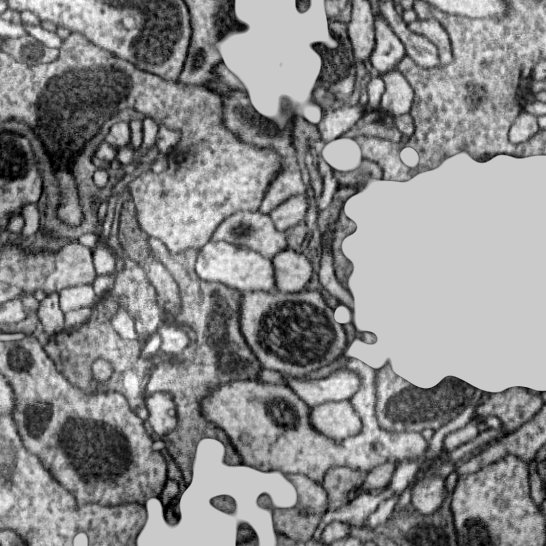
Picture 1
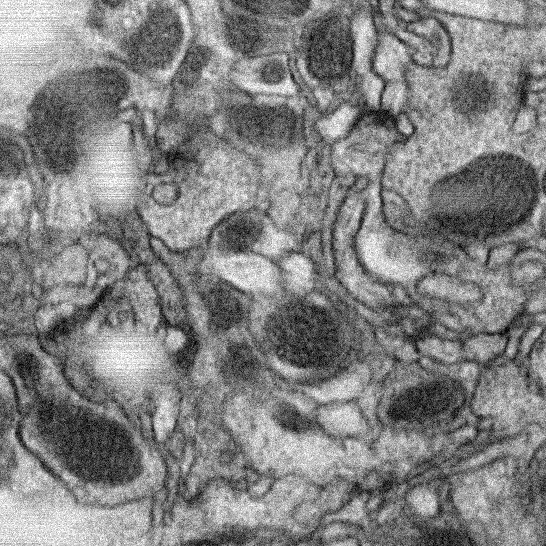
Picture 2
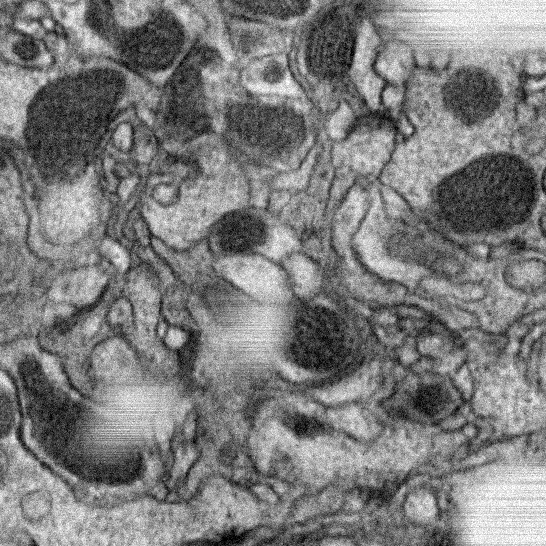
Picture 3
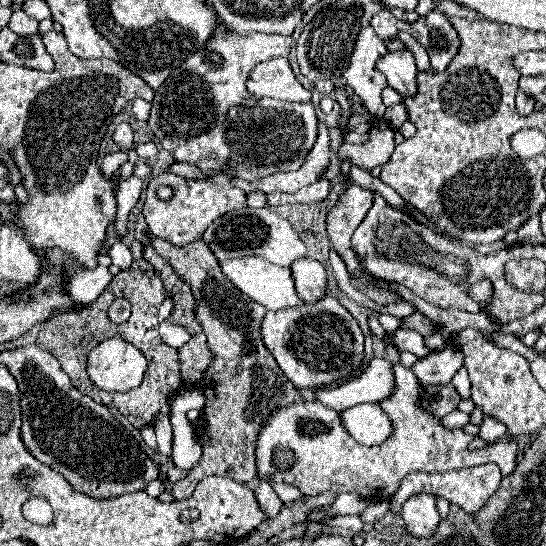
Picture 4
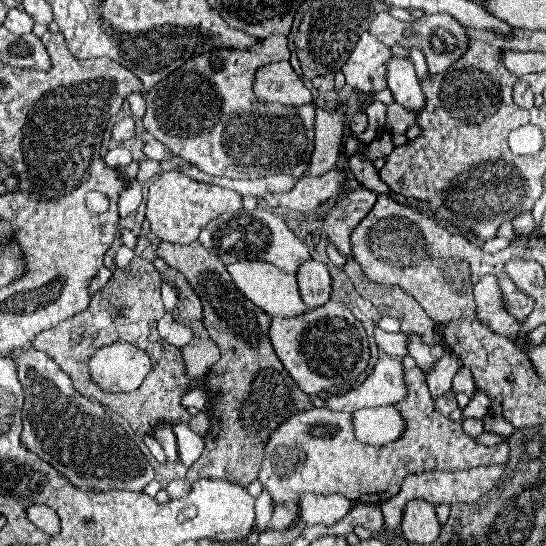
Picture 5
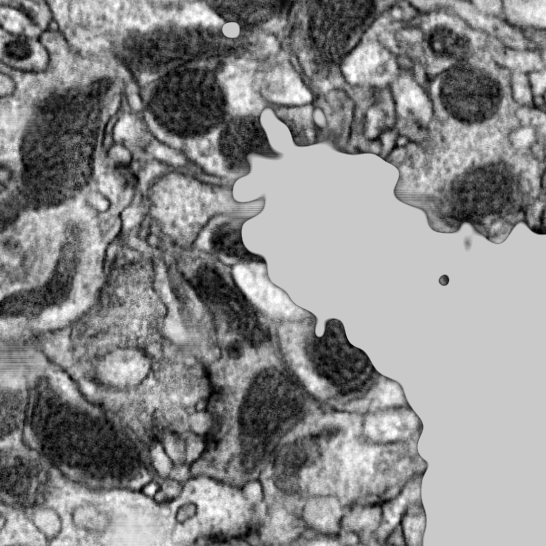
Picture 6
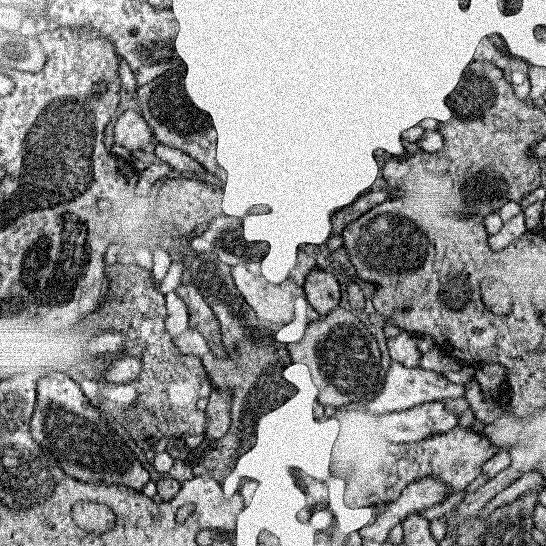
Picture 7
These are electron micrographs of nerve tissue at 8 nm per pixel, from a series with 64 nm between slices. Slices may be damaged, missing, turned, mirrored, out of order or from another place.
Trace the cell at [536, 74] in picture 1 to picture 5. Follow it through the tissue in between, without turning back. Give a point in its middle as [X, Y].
[523, 62]

